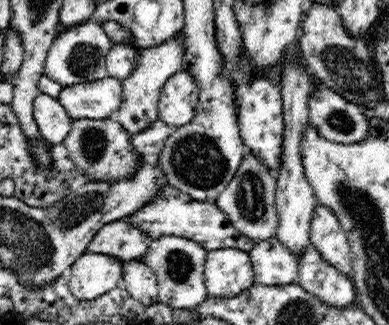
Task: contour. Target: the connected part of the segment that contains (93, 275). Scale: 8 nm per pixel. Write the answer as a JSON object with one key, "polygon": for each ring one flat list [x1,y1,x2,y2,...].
{"polygon":[[86,251,68,272,71,293,78,300,94,300,120,286,123,272,123,260]]}

